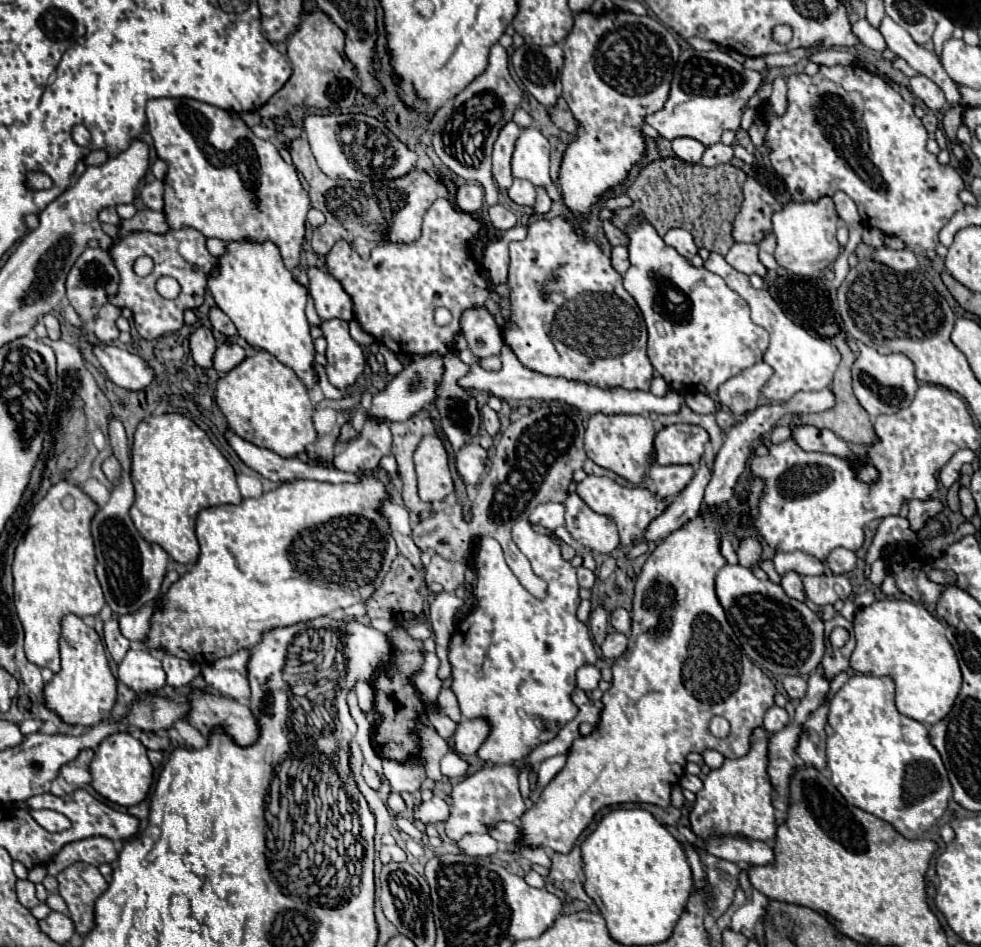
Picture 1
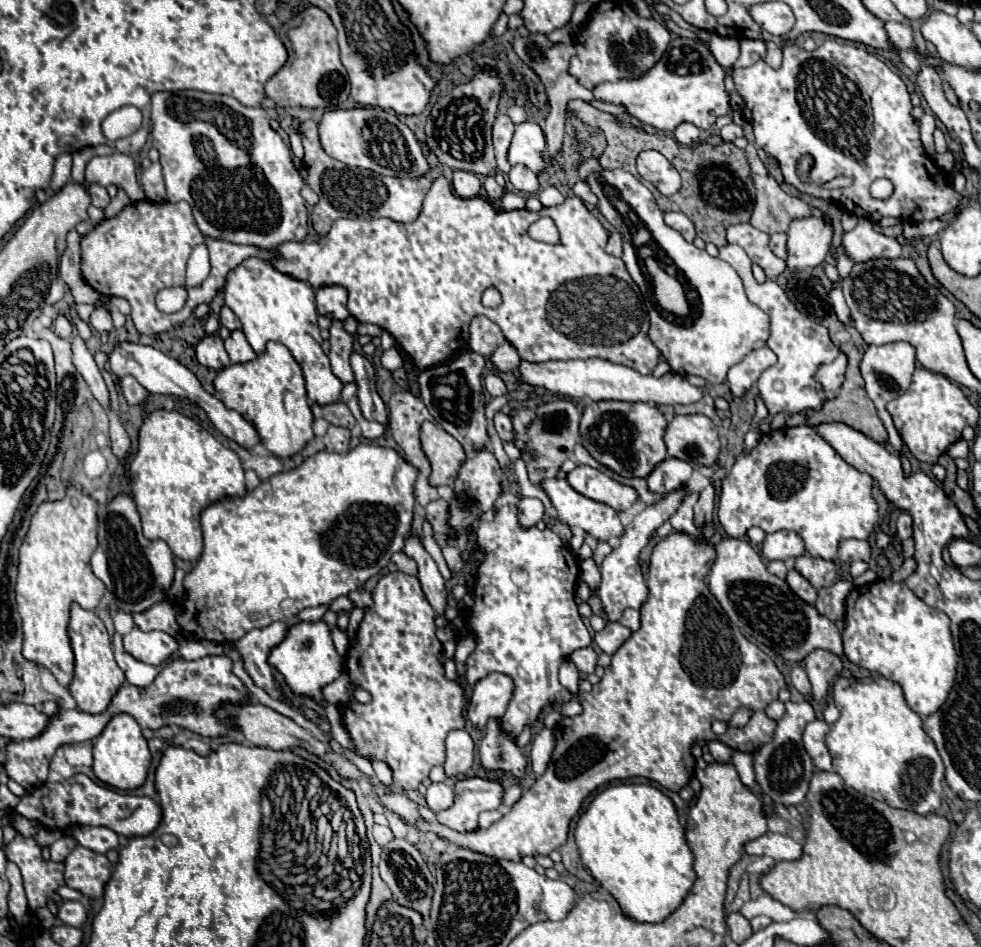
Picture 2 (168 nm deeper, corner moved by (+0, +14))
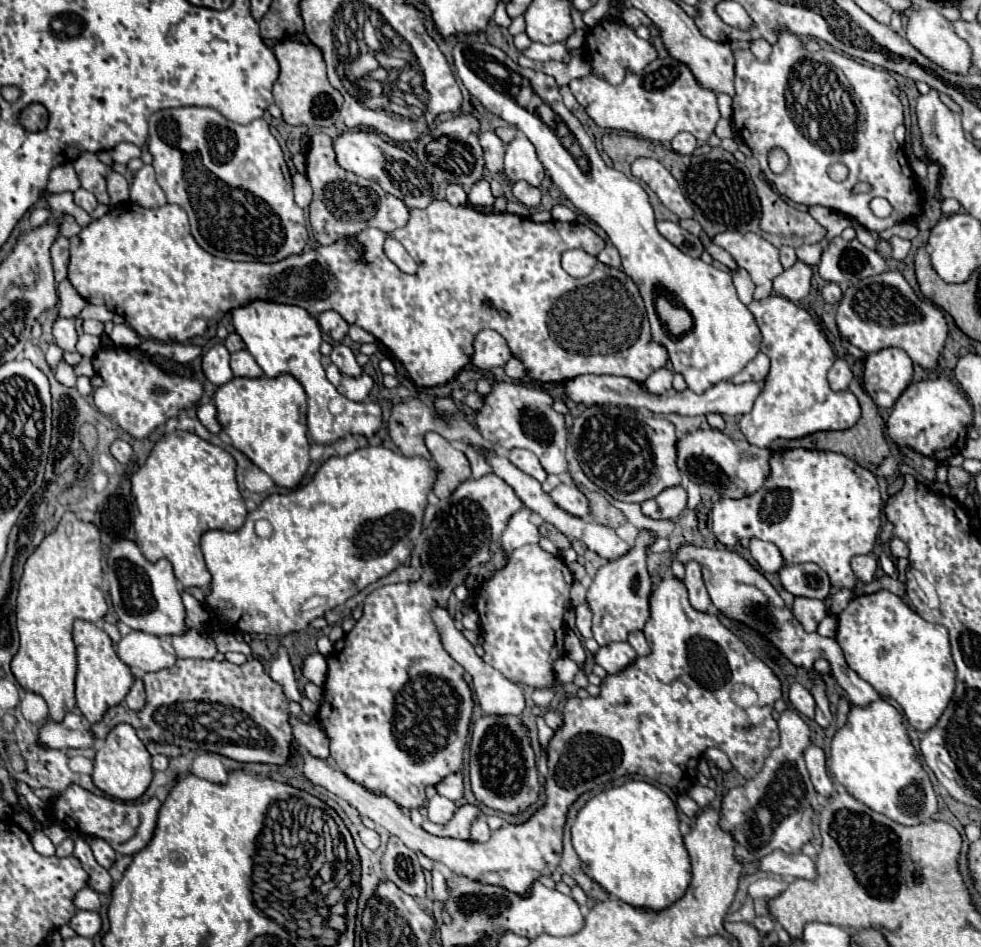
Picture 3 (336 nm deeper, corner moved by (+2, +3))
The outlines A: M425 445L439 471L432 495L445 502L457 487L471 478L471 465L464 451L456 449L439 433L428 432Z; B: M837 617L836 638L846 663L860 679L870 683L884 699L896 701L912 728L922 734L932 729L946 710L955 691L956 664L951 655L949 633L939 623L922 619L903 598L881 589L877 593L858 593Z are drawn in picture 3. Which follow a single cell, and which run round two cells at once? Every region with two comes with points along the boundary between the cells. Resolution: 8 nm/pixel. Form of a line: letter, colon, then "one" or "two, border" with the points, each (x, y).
A: one
B: one

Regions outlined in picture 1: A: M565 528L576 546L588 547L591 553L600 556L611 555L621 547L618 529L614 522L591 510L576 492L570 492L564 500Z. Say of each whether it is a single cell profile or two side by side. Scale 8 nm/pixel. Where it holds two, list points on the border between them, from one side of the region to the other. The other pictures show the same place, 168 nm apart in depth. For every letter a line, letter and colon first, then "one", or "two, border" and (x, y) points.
A: one

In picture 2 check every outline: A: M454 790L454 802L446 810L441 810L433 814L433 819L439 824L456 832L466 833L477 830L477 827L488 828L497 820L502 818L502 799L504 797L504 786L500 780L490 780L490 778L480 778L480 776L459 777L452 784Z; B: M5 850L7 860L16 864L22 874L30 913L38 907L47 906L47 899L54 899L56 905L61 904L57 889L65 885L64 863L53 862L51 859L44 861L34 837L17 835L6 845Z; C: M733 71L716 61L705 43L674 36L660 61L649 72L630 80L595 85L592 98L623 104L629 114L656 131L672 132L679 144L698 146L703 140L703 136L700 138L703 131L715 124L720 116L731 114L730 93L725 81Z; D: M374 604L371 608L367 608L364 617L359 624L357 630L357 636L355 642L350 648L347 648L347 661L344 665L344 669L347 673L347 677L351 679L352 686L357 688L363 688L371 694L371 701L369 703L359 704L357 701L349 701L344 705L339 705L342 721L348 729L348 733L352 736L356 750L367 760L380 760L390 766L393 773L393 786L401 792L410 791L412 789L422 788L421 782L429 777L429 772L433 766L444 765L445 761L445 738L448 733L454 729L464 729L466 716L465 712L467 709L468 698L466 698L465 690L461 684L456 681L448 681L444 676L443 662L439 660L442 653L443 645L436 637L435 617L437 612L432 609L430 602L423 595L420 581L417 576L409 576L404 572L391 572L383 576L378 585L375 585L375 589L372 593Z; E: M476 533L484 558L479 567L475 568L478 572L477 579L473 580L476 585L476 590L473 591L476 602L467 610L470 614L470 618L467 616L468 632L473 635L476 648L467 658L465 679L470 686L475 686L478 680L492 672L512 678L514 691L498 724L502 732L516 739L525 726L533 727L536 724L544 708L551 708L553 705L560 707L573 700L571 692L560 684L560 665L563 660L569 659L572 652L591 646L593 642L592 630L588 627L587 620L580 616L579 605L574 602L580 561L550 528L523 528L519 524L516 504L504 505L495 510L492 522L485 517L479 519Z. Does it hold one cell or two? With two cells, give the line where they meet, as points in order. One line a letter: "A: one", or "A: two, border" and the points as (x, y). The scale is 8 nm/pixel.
A: two, border (501, 809), (484, 810), (478, 816), (478, 825)
B: one
C: two, border (702, 131), (691, 122), (683, 122), (672, 132)
D: one
E: one

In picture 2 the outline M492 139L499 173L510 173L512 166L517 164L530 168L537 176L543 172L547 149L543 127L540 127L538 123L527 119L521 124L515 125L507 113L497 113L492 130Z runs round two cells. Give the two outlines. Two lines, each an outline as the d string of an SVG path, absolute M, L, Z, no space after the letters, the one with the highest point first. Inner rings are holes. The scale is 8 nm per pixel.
M497 113L492 130L493 148L499 173L508 174L512 165L508 162L508 149L515 131L515 124L507 113Z
M529 119L515 125L515 131L508 149L508 162L526 166L537 176L544 170L546 157L546 140L543 127Z

